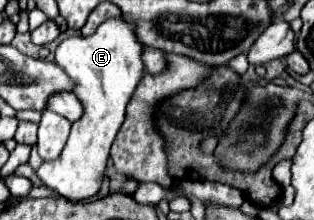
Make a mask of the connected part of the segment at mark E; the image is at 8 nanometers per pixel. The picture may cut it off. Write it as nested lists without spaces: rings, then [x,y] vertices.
[[[122,16],[110,18],[98,26],[92,36],[70,36],[56,48],[56,64],[70,76],[72,92],[80,100],[84,114],[72,122],[70,138],[56,162],[42,162],[36,176],[62,196],[70,200],[92,198],[100,188],[100,178],[106,170],[110,146],[124,122],[126,106],[146,74],[142,60],[144,44],[136,36],[136,26],[126,22]]]

